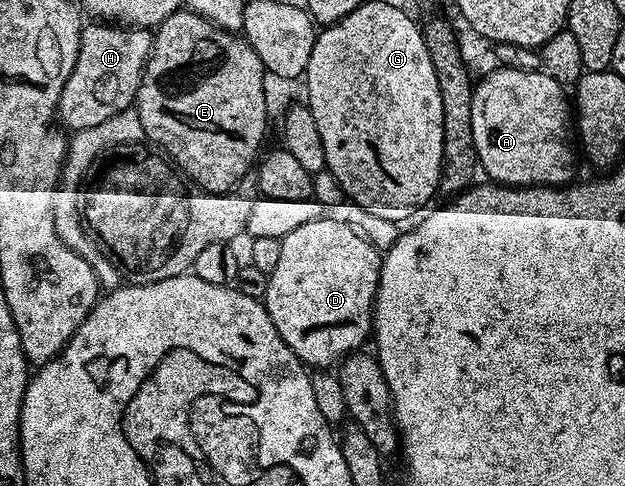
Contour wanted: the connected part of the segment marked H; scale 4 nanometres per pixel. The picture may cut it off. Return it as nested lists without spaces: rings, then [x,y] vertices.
[[[92,22],[80,34],[80,49],[76,55],[76,65],[64,83],[63,99],[68,100],[68,116],[72,120],[80,120],[83,127],[98,126],[106,122],[106,118],[114,118],[114,114],[124,112],[133,107],[136,91],[140,85],[140,76],[148,62],[148,53],[152,51],[153,33],[147,28],[133,26],[117,26],[112,22]]]

